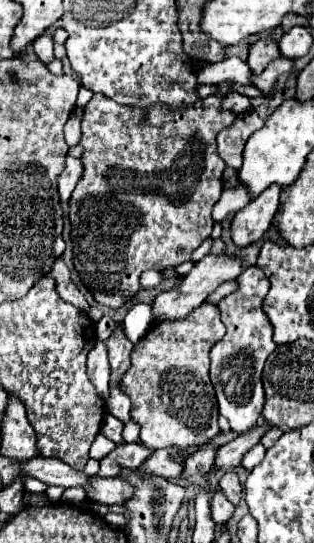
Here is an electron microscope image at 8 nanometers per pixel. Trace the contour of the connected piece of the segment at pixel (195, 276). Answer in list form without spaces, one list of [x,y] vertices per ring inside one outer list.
[[[216,254],[216,256],[204,256],[200,262],[194,264],[194,268],[182,278],[182,284],[180,286],[174,286],[170,290],[164,290],[160,292],[154,302],[152,302],[152,318],[156,322],[174,322],[174,320],[184,320],[194,308],[198,308],[206,296],[216,290],[222,282],[226,280],[234,280],[238,278],[242,272],[242,266],[240,266],[240,260],[234,258],[234,256],[224,256],[224,254]]]

